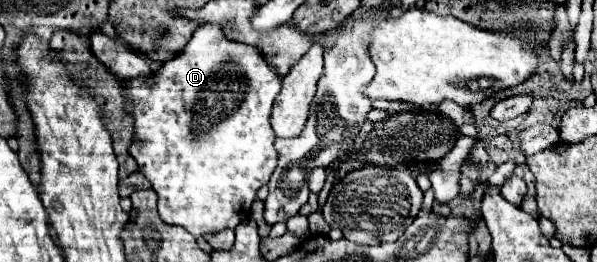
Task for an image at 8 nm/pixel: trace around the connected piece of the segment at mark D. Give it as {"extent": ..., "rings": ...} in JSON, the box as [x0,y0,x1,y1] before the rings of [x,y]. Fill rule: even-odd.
{"extent":[124,23,280,237],"rings":[[[208,23],[194,31],[186,49],[176,59],[166,61],[158,73],[152,73],[148,85],[140,85],[140,81],[124,81],[124,85],[136,97],[132,101],[132,115],[136,119],[134,143],[128,151],[136,159],[138,171],[158,193],[162,221],[182,225],[194,237],[202,237],[222,229],[234,229],[250,217],[256,191],[268,183],[278,163],[270,113],[280,93],[280,75],[268,65],[266,55],[256,45],[228,39],[222,25]]]}

